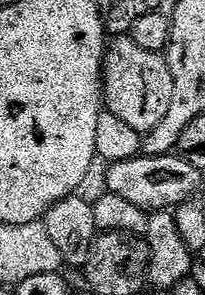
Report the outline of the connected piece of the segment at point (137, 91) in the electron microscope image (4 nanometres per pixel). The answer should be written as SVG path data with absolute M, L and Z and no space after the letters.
M130 37L113 38L104 52L102 76L102 103L107 111L121 121L127 121L132 128L147 133L164 120L170 101L174 101L174 77L167 58L134 45Z

